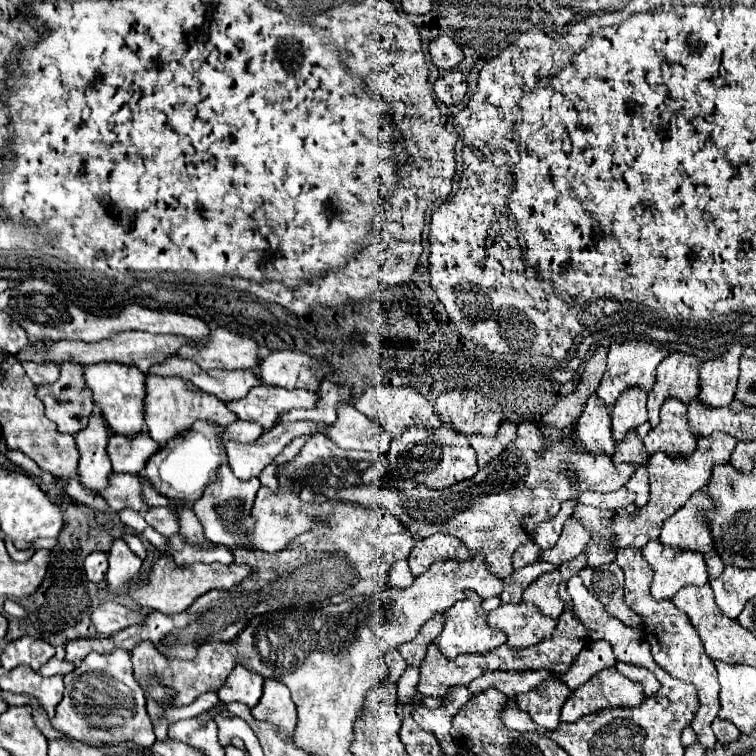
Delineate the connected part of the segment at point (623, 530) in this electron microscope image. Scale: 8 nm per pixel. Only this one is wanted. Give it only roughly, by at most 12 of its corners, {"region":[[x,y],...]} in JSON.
{"region":[[715,432],[687,458],[649,456],[649,502],[609,520],[613,550],[643,548],[729,462],[737,440]]}

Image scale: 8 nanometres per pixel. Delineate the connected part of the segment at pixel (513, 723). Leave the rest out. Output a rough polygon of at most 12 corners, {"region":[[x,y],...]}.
{"region":[[515,702],[503,710],[503,722],[521,733],[532,730],[534,722],[519,712]]}

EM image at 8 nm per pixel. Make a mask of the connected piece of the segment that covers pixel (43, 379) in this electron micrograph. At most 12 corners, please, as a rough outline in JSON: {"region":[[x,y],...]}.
{"region":[[23,362],[27,376],[37,384],[53,384],[59,368],[53,364]]}

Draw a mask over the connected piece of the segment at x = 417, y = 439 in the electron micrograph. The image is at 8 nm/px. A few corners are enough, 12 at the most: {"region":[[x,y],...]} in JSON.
{"region":[[409,428],[387,460],[427,488],[479,470],[469,438]]}

